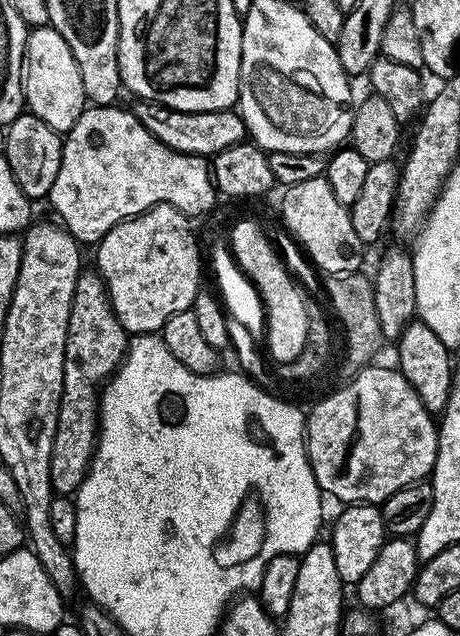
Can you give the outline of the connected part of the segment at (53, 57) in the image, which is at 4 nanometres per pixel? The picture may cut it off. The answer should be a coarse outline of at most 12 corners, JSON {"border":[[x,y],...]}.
{"border":[[54,27],[24,47],[27,111],[61,134],[84,113],[78,62]]}

